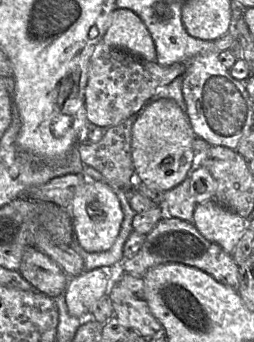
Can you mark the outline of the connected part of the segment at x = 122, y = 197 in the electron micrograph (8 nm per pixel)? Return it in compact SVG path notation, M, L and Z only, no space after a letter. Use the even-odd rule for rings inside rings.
M112 187L120 201L124 218L120 232L112 245L112 247L104 252L90 253L85 251L74 238L71 245L83 259L85 271L94 269L117 269L120 263L124 260L123 247L129 235L133 231L132 222L137 214L131 207L128 201L128 191L123 188Z

